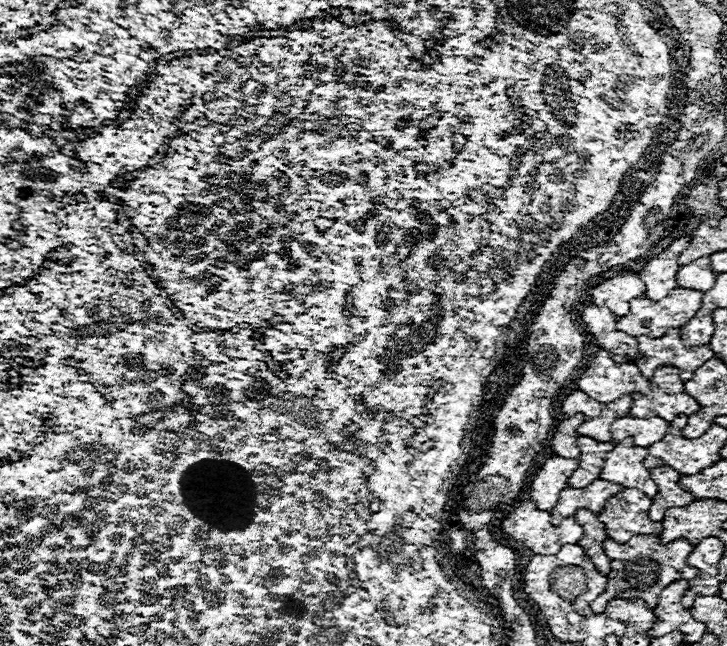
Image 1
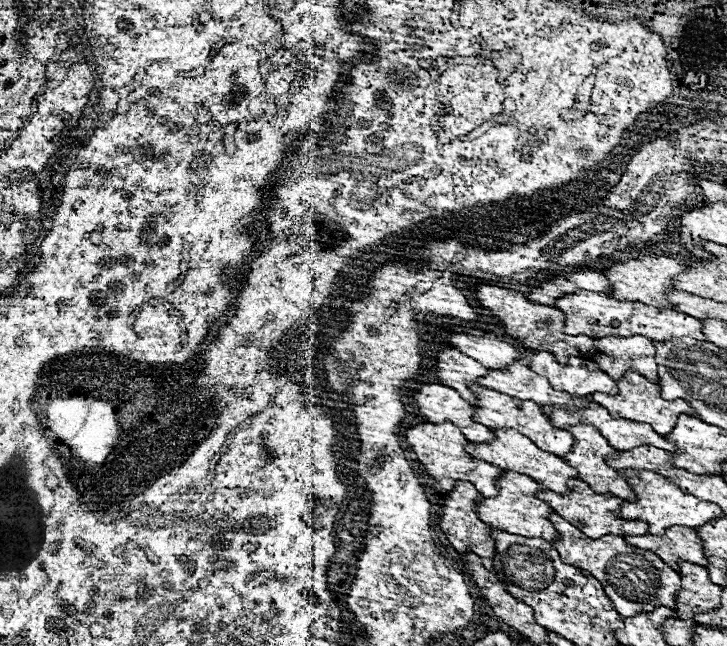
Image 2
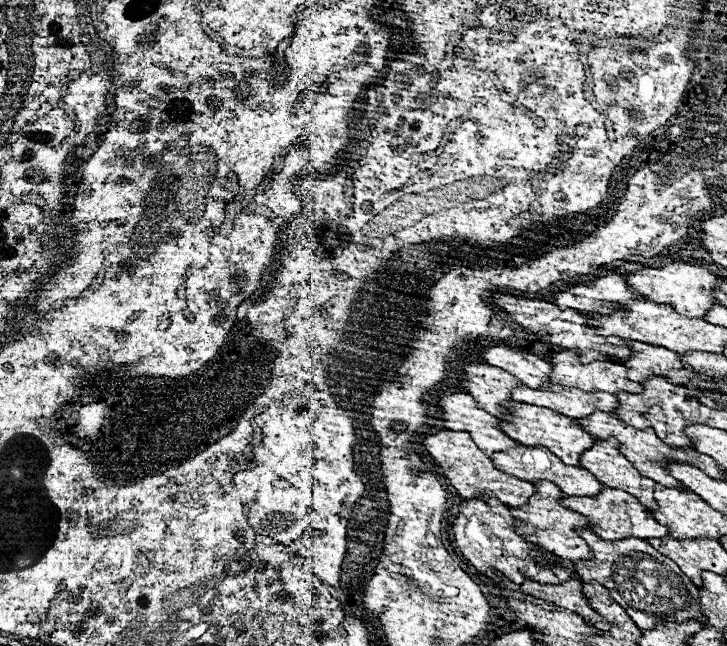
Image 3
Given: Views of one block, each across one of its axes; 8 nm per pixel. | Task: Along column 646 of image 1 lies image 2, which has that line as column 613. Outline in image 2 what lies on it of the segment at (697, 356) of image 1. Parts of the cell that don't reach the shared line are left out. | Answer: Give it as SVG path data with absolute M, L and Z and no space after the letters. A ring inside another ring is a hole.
M644 336L596 338L594 348L586 352L586 358L600 366L600 370L604 370L610 378L620 380L626 370L636 370L650 382L656 382L658 366L654 362L654 354L654 342Z

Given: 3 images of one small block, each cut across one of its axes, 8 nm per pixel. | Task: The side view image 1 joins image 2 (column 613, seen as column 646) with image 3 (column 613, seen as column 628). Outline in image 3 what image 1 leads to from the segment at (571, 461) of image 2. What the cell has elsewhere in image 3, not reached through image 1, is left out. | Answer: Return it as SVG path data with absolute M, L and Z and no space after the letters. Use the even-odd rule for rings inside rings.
M614 438L596 440L594 446L584 450L584 454L580 456L580 466L586 468L590 474L594 474L596 480L602 482L606 488L624 490L636 496L640 504L650 510L652 506L656 506L656 502L652 502L652 490L656 482L642 476L632 466L632 462L628 462L620 454Z

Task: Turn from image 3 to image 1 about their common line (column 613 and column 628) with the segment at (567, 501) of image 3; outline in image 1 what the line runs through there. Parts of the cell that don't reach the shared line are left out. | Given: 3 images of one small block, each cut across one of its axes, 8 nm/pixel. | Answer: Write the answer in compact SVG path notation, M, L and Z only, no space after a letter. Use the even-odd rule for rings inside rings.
M622 490L604 504L598 518L606 524L610 538L616 542L628 542L632 536L660 534L664 530L662 522L652 522L648 518L650 506L652 498L640 494L640 490Z

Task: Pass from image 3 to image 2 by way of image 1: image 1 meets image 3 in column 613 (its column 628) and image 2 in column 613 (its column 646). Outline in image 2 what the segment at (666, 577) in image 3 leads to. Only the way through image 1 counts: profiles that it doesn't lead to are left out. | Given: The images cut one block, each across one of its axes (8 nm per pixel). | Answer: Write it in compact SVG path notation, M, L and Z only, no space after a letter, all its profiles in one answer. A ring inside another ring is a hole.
M550 514L548 520L556 526L556 532L560 534L560 540L556 546L560 558L570 566L588 570L604 586L604 594L612 600L620 616L650 612L658 606L668 606L668 608L676 606L676 592L680 590L680 576L668 564L664 564L656 554L628 546L624 538L592 540L558 514Z

